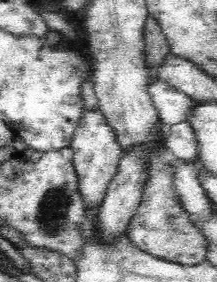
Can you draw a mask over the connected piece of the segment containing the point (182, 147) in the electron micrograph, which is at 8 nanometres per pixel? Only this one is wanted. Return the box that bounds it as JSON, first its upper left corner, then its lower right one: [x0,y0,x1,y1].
[166,121,199,164]

